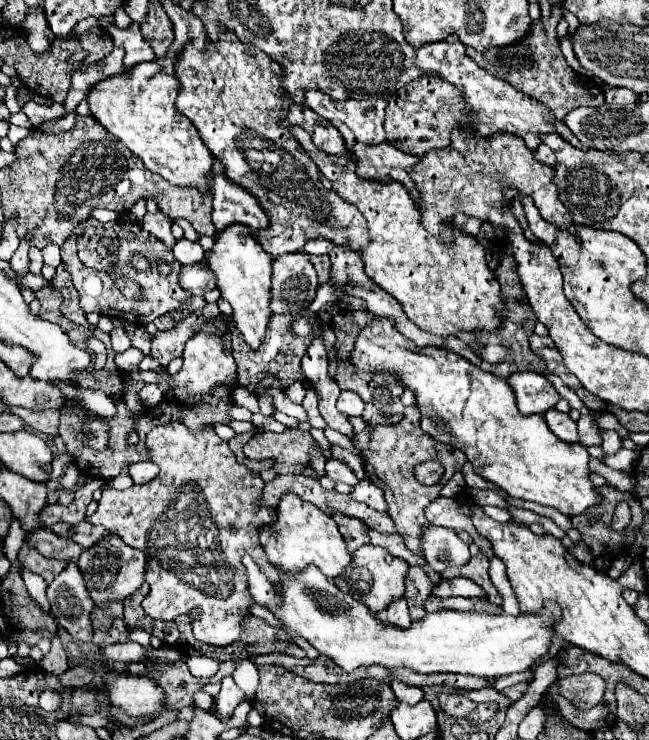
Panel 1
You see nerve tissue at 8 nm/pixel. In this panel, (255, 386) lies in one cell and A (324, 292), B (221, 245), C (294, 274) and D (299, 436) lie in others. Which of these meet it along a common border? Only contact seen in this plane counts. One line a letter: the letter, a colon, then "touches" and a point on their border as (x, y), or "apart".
A: touches (312, 310)
B: touches (247, 342)
C: touches (290, 310)
D: apart

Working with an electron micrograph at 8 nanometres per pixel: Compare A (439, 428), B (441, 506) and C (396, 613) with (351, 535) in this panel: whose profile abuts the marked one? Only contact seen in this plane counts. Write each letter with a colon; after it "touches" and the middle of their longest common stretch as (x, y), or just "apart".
A: apart
B: apart
C: apart

